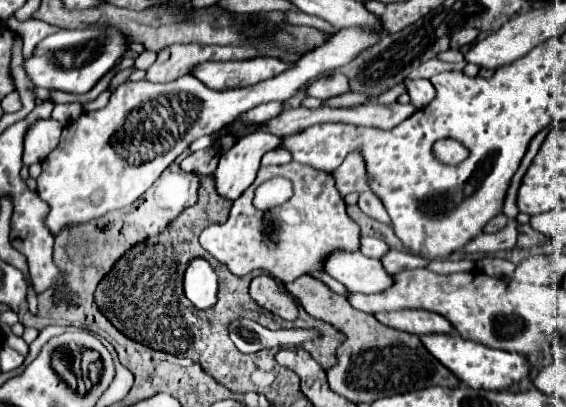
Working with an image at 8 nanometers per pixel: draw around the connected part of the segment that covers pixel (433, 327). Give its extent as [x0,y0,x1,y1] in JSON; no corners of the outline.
[375,309,451,335]

